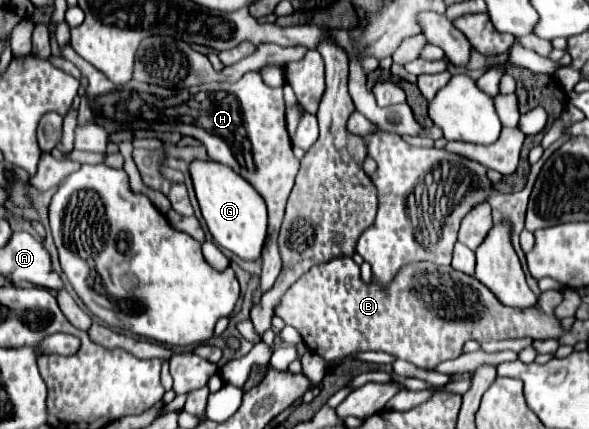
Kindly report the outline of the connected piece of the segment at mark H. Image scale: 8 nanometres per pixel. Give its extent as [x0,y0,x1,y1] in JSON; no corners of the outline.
[64,46,298,304]

